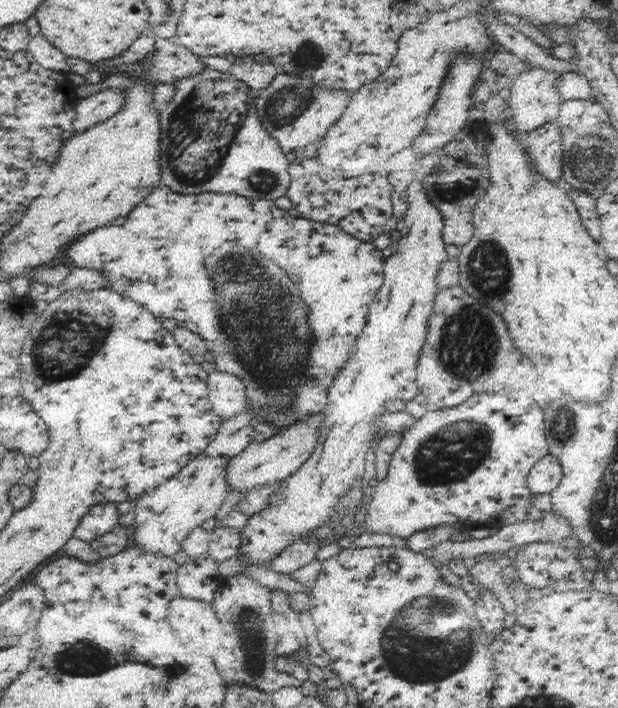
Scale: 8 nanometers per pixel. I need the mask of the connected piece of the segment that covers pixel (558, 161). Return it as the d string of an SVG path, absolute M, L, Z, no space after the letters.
M551 119L536 134L527 135L526 144L531 155L533 168L538 168L542 176L560 183L563 165L563 138L557 119Z

